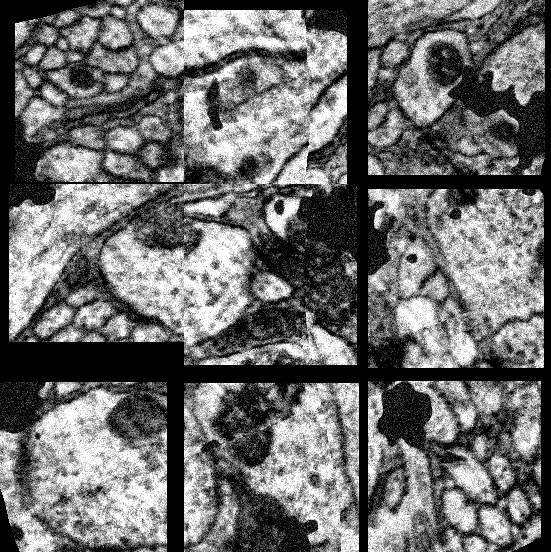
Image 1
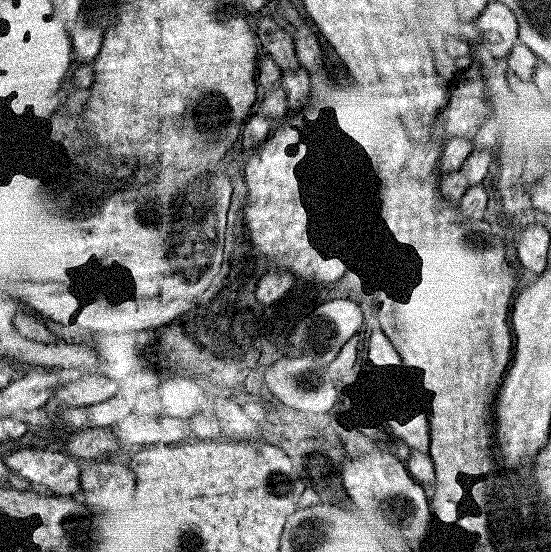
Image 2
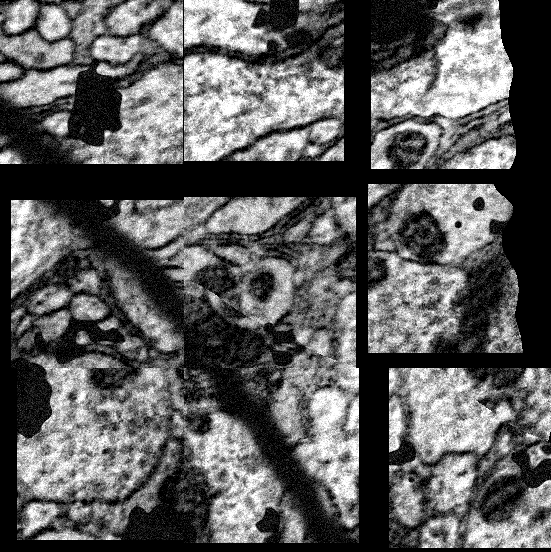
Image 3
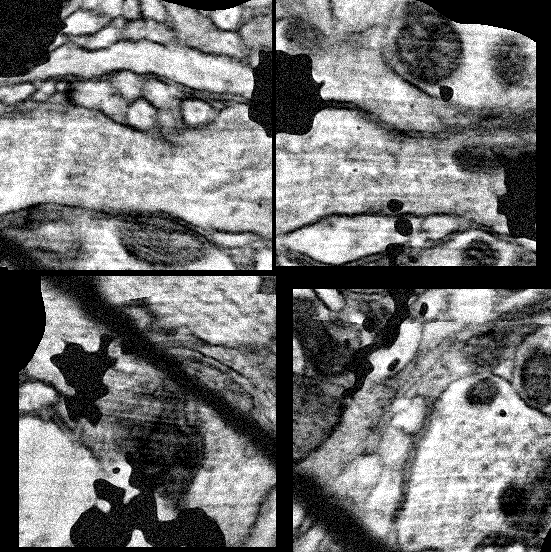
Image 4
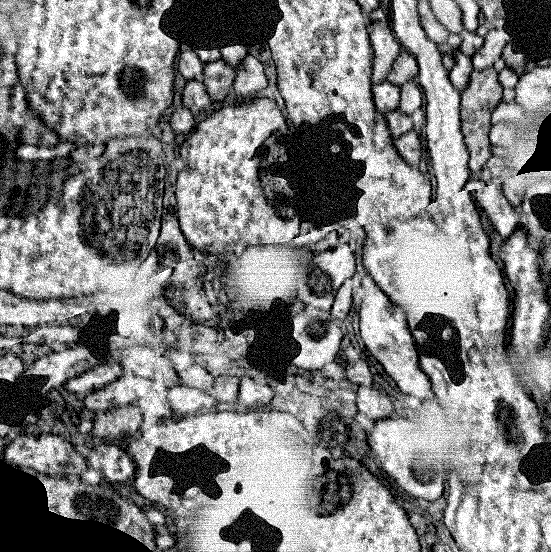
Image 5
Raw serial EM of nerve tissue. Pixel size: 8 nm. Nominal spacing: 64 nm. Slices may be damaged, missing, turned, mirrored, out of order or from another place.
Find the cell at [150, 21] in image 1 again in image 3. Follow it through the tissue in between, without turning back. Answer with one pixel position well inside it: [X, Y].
[134, 15]

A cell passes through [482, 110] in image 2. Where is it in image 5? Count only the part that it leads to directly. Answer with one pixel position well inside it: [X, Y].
[386, 47]

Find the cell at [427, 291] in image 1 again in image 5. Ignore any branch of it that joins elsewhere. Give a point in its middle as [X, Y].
[226, 389]

